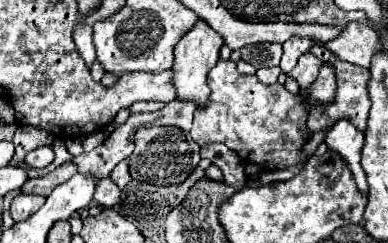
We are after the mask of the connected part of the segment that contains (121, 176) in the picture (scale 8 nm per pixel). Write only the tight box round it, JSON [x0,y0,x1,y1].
[110,161,130,189]

